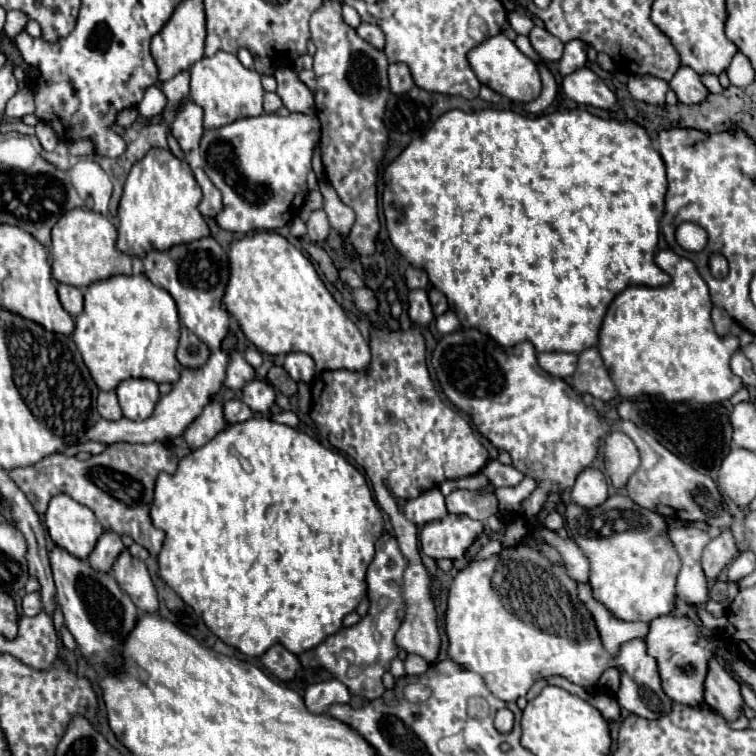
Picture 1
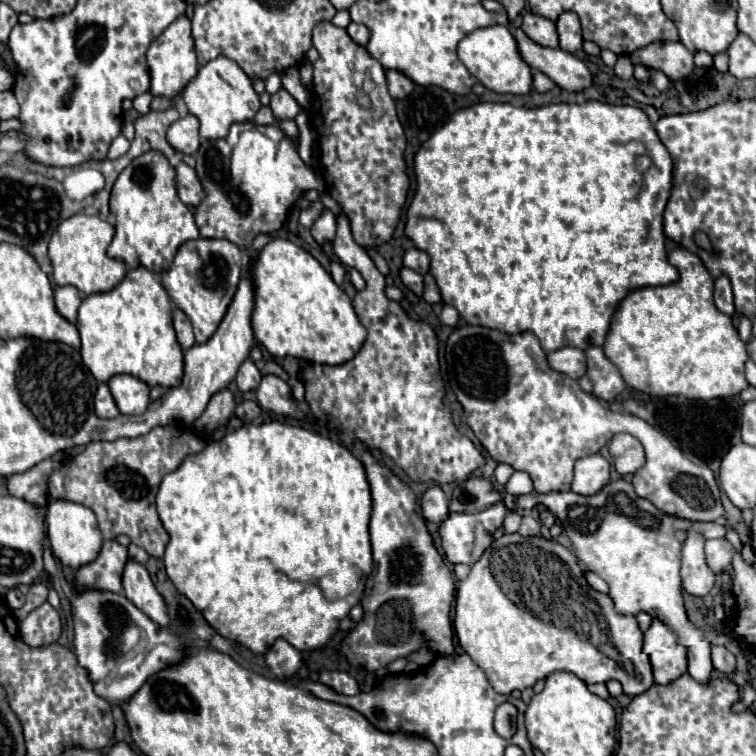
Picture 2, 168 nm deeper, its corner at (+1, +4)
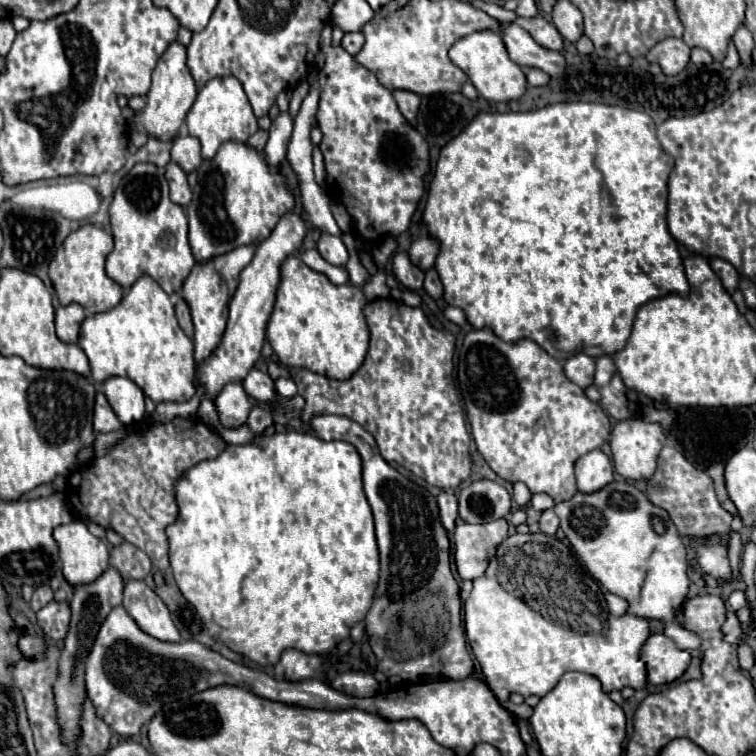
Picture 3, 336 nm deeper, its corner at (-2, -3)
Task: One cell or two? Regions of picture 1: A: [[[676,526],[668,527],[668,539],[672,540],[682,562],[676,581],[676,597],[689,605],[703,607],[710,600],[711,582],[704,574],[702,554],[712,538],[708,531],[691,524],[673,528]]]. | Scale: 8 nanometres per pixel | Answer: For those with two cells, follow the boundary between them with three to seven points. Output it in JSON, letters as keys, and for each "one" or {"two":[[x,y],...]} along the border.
{"A":"one"}

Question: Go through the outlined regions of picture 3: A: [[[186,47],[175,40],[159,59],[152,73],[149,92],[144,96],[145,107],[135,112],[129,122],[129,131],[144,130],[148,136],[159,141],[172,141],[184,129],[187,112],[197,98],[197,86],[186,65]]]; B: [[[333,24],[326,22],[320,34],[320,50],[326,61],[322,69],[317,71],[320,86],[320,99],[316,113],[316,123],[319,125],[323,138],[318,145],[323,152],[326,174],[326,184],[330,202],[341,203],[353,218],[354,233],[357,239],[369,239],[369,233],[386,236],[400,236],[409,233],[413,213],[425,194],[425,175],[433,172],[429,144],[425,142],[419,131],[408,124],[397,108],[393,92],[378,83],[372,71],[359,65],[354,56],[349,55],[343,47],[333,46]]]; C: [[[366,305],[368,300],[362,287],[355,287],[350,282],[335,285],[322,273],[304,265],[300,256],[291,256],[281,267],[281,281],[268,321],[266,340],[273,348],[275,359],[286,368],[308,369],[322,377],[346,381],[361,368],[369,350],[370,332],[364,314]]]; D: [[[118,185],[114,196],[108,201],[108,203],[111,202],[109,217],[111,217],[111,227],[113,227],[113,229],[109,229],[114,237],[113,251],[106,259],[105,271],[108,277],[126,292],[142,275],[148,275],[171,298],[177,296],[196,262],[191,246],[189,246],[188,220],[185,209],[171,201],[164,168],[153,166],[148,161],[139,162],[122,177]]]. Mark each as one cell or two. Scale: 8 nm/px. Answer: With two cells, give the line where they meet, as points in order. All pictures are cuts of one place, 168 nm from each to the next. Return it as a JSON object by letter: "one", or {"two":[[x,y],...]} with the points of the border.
{"A":"one","B":"one","C":"one","D":"one"}

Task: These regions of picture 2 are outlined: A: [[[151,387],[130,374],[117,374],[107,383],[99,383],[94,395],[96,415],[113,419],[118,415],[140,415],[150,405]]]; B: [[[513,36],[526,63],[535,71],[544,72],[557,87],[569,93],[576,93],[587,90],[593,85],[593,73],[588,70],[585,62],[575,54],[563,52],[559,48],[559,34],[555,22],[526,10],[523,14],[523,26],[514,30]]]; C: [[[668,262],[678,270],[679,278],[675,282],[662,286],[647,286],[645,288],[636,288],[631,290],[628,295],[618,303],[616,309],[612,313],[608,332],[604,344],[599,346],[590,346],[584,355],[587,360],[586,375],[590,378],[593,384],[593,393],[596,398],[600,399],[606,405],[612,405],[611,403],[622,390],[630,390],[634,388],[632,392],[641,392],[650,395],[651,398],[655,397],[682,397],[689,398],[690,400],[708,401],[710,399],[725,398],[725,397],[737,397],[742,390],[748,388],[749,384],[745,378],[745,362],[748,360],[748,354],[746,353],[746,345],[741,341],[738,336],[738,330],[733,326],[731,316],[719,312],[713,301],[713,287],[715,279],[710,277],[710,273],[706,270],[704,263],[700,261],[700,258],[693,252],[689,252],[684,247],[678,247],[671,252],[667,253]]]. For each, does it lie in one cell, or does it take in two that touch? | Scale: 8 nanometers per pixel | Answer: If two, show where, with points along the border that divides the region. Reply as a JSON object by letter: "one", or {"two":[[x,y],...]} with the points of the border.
{"A":{"two":[[107,382],[117,408],[121,412]]},"B":{"two":[[522,28],[534,42],[546,47],[558,48]]},"C":{"two":[[602,347],[603,354],[618,370],[626,388]]}}

